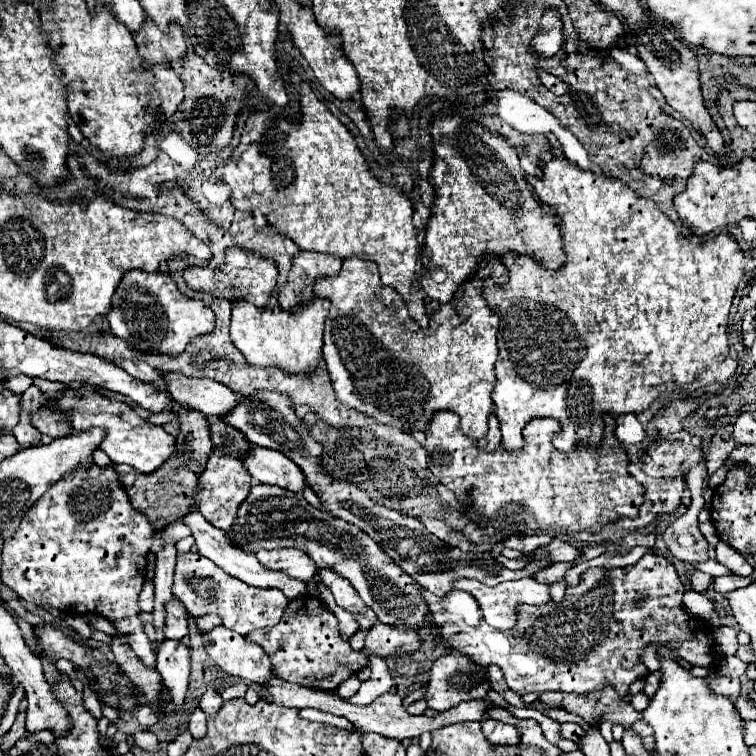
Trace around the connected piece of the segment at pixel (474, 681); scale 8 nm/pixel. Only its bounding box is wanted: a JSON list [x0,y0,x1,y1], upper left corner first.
[426,651,490,711]

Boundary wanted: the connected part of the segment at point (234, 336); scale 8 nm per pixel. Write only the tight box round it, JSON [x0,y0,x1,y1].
[230,297,330,373]

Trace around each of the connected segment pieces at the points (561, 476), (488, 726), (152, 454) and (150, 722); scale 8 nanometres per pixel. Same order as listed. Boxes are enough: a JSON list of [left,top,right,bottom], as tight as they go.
[[426,413,644,533],[482,721,520,745],[56,385,176,475],[135,705,159,727]]

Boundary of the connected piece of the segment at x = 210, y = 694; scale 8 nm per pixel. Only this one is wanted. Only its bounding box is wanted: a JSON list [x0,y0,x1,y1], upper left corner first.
[200,689,222,715]

